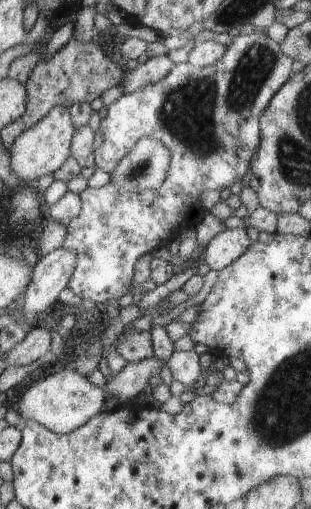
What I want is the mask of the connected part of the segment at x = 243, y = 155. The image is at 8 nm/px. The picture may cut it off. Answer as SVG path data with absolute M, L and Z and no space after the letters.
M262 30L248 35L232 34L227 51L218 62L205 67L179 63L158 82L143 86L133 93L124 93L108 105L106 117L94 131L93 153L95 166L111 176L116 165L141 139L160 141L171 152L171 163L164 182L159 187L141 192L120 192L112 184L93 189L86 187L79 195L81 213L67 224L67 237L62 247L77 252L77 263L67 287L70 293L85 301L86 306L101 306L108 300L119 300L128 293L136 260L156 248L176 240L178 235L194 224L194 212L200 195L206 190L230 188L248 174L252 156L260 144L259 116L270 99L294 74L293 60L282 54L280 45Z

